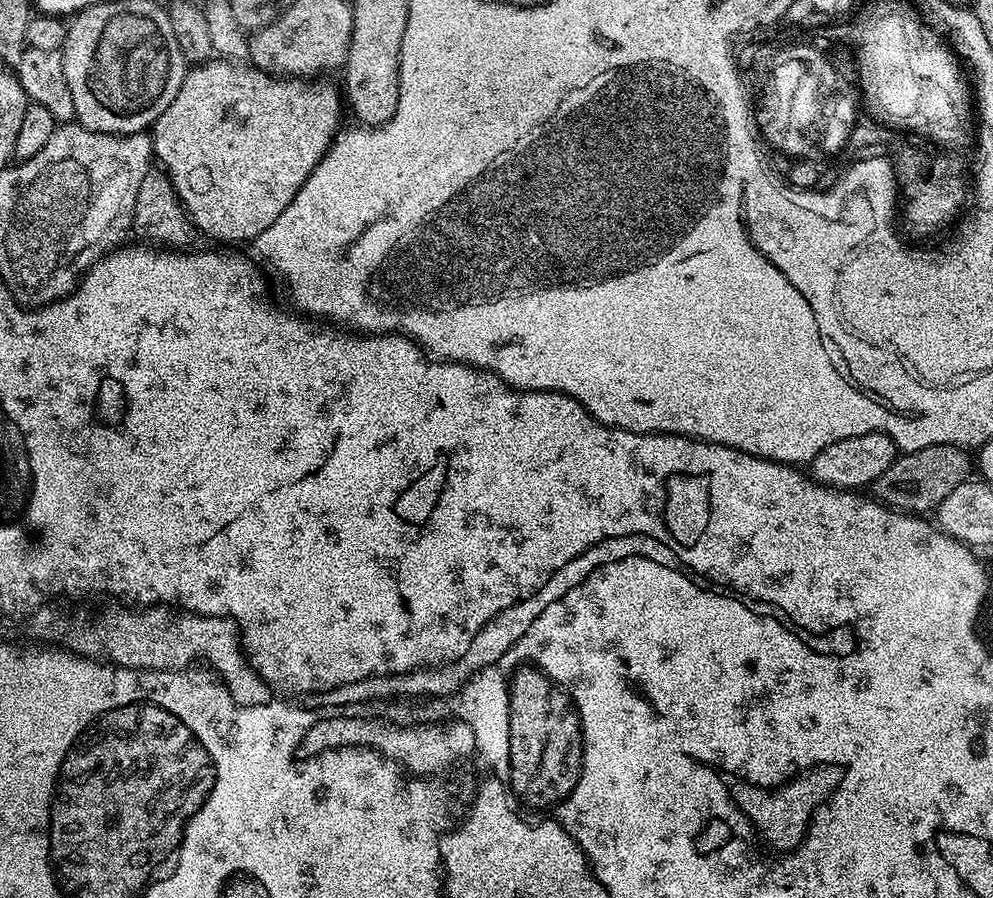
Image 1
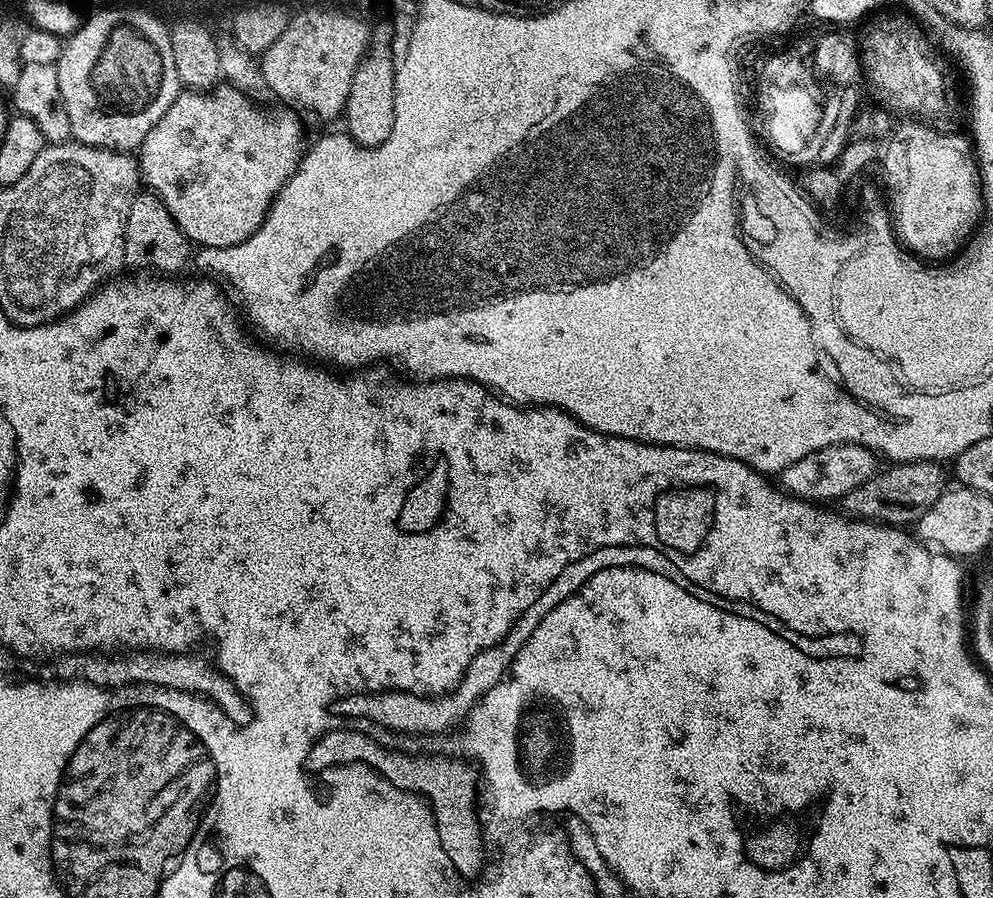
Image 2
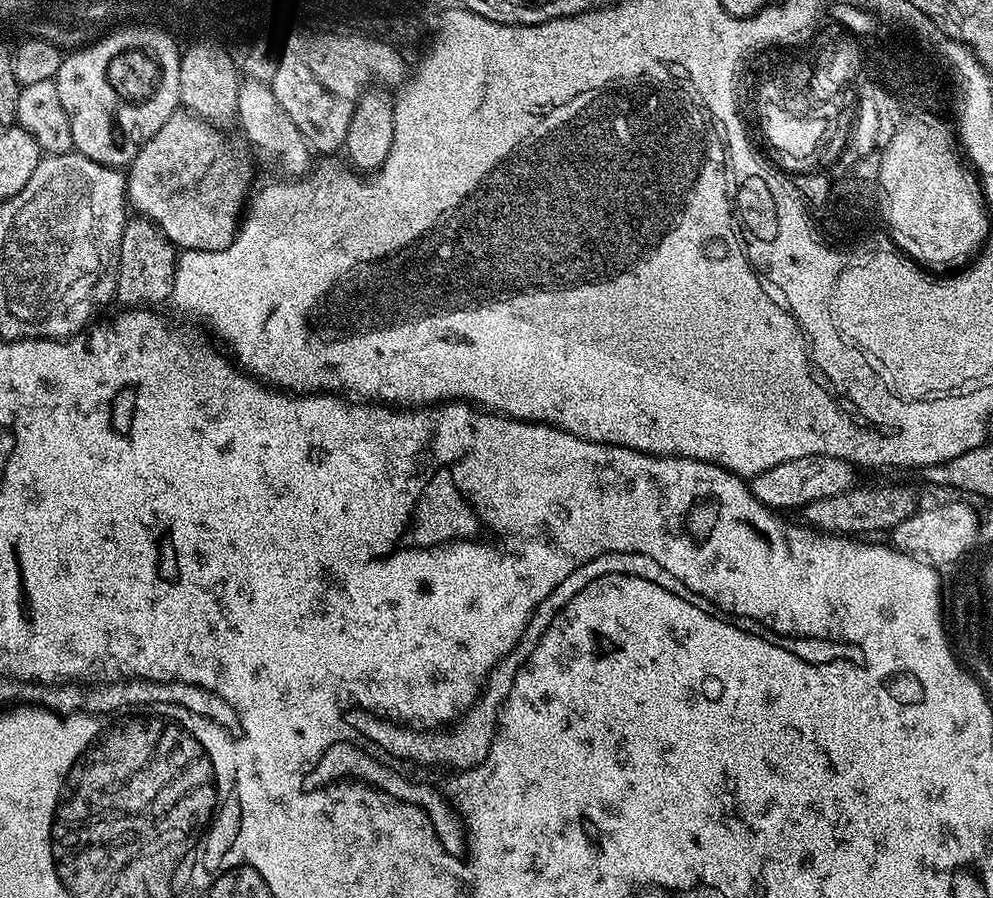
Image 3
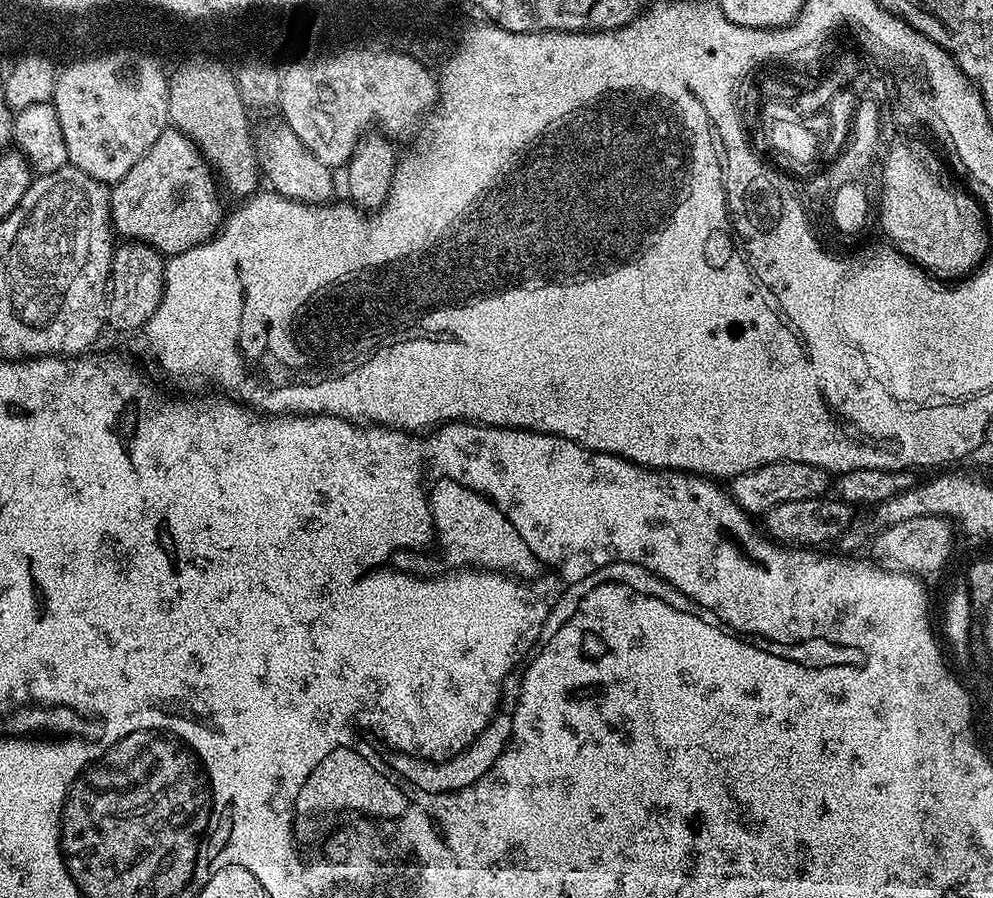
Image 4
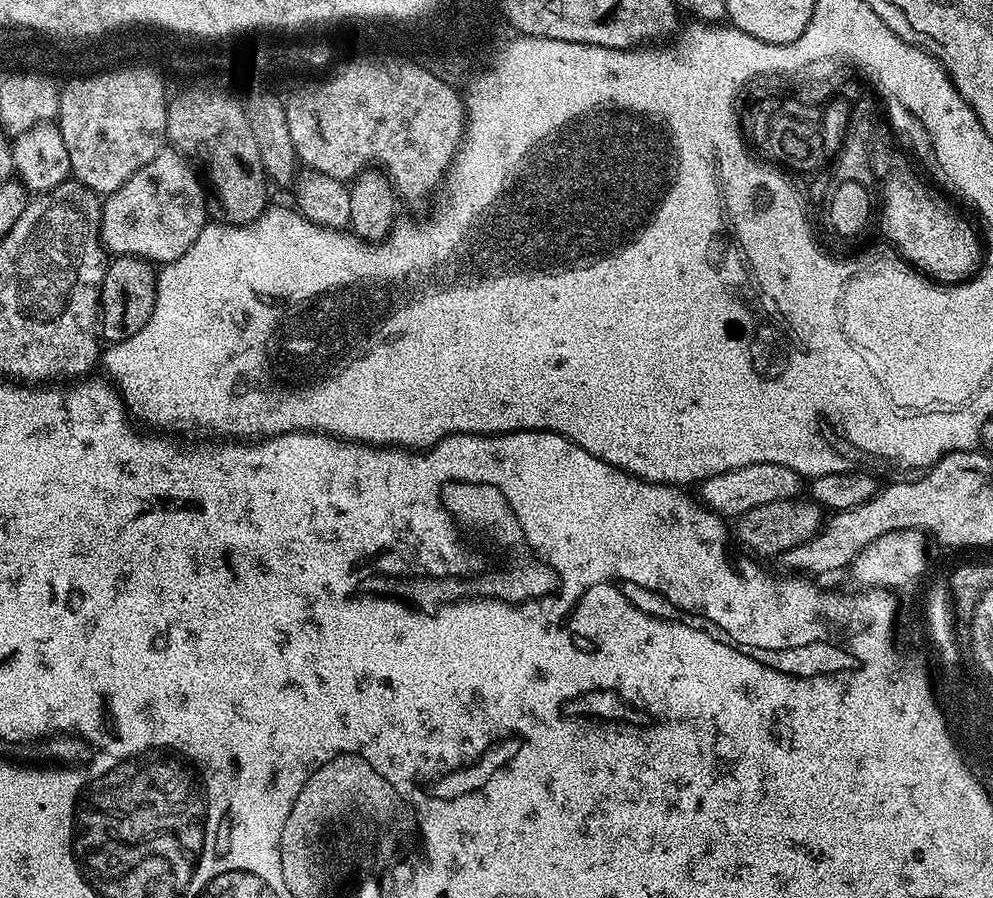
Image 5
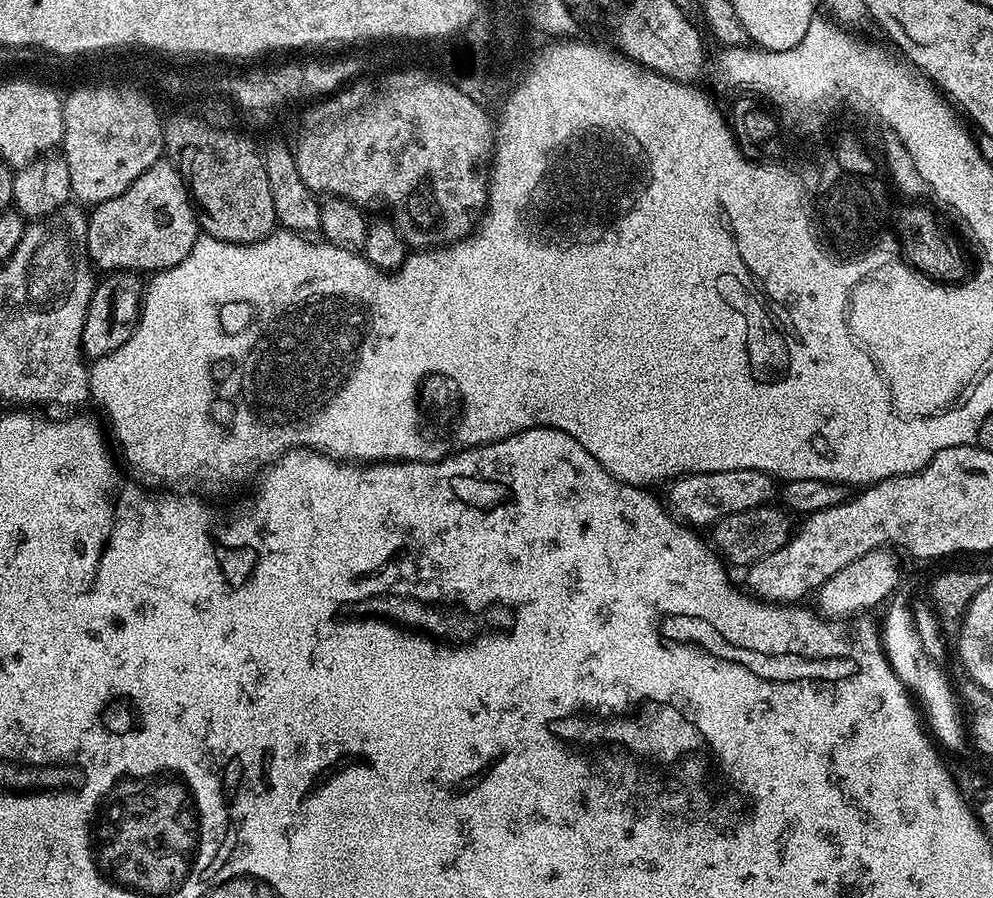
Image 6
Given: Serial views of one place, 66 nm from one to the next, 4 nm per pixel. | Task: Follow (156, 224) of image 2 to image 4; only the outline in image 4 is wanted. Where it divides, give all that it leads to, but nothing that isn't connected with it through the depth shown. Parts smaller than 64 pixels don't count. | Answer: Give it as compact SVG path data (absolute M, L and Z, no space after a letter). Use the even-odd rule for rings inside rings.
M125 241L117 245L112 255L112 273L108 279L109 329L116 332L132 332L143 329L149 318L158 310L158 302L164 297L165 257L140 241Z

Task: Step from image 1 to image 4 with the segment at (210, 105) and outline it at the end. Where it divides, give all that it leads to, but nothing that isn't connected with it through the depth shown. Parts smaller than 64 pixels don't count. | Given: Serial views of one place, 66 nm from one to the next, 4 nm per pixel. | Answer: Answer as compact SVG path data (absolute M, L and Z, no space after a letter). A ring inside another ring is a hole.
M171 126L164 129L163 134L158 138L158 142L154 142L154 146L150 146L150 150L146 150L146 154L142 158L138 158L138 162L134 162L134 166L130 166L130 170L117 180L115 184L111 185L110 195L112 201L110 202L110 210L112 211L112 231L117 237L123 238L125 241L140 241L144 244L156 248L165 257L177 256L186 250L190 250L199 244L205 244L207 240L211 240L222 227L222 221L225 219L226 211L220 205L220 196L216 193L216 184L218 188L218 180L210 171L209 165L206 163L201 151L192 143L189 136L183 136L178 129Z

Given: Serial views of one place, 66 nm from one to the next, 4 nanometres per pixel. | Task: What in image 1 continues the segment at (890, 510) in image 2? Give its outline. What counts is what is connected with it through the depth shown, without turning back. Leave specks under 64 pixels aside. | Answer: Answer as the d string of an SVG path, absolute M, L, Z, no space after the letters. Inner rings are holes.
M953 444L928 446L926 450L897 455L892 468L870 485L871 491L875 499L890 508L909 514L931 513L940 507L946 494L950 494L954 486L963 484L973 475L974 460L968 456L971 455L965 449L955 448Z

